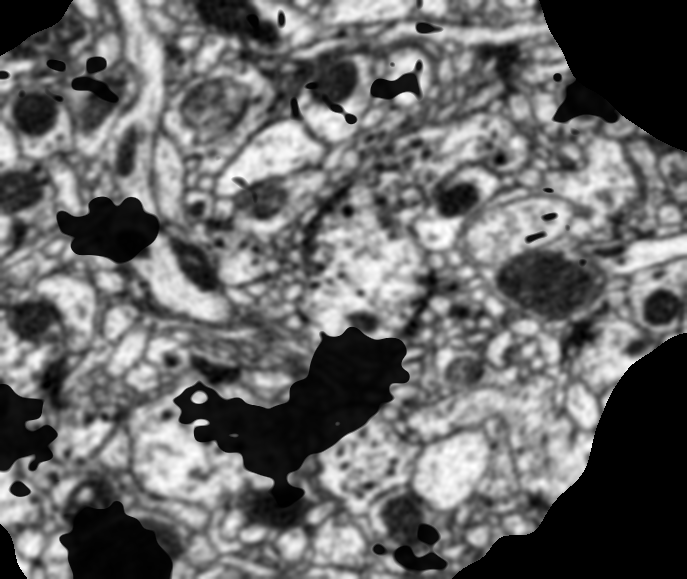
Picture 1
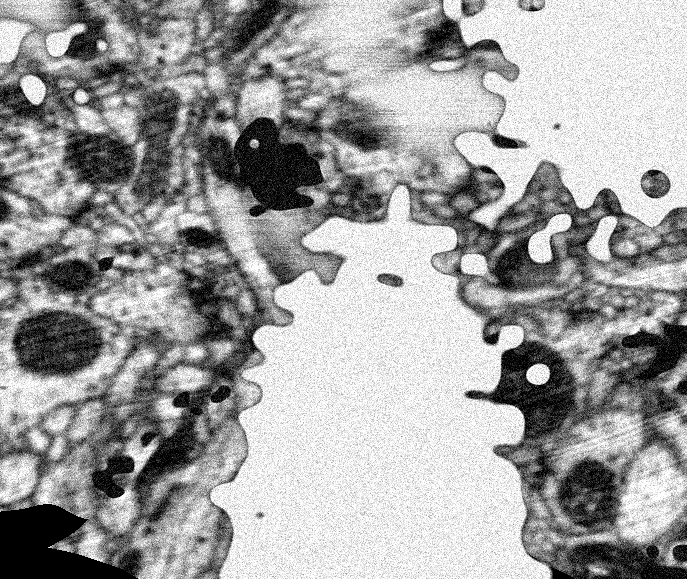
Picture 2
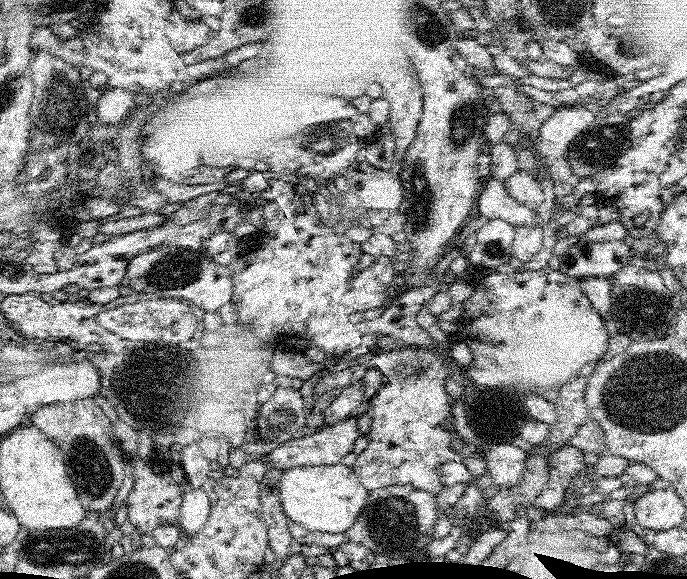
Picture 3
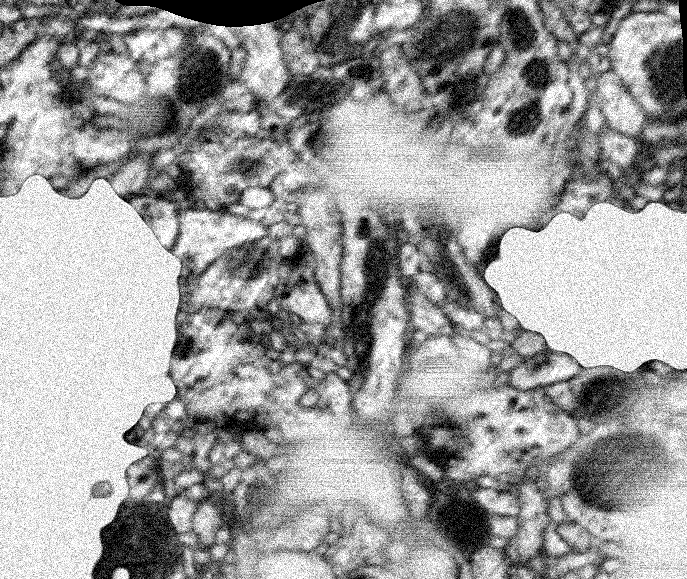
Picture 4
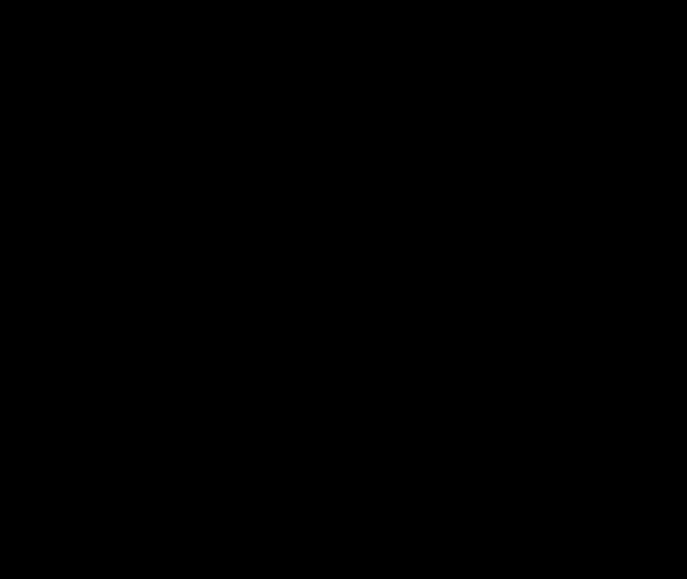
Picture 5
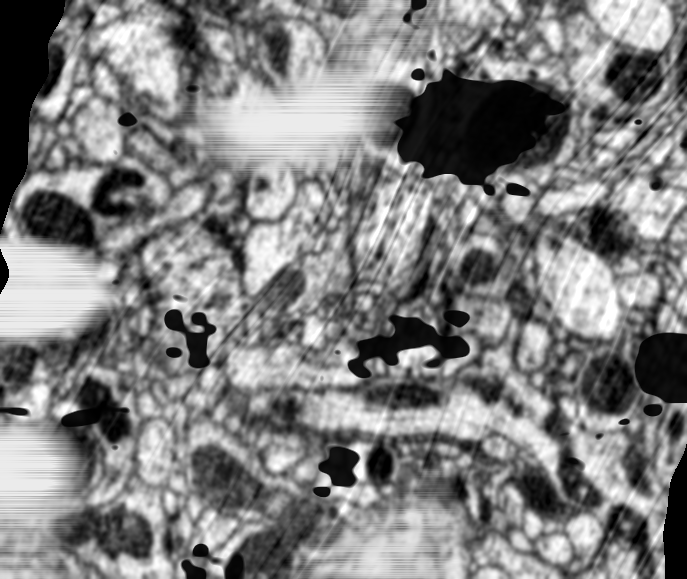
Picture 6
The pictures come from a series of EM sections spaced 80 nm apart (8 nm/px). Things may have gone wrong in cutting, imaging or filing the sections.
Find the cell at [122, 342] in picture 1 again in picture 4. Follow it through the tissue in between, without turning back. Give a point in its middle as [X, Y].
[425, 315]

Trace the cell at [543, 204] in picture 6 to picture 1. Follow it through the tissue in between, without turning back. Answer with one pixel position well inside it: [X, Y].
[584, 408]

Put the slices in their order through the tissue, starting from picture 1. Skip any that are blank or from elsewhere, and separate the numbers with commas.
1, 3, 4, 2, 6

